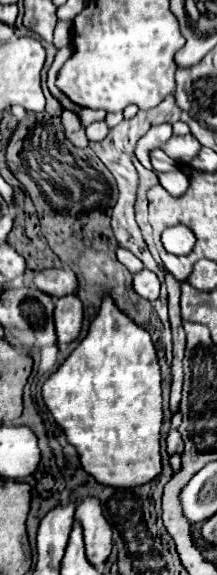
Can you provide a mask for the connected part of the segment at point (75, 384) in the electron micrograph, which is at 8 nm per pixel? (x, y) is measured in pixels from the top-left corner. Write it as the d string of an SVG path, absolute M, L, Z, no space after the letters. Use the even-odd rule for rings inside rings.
M109 296L103 298L97 318L91 322L89 334L79 342L71 356L43 384L43 400L55 422L63 428L67 442L79 452L83 468L101 484L113 488L143 486L157 478L161 464L161 374L155 346L147 330L129 320Z

